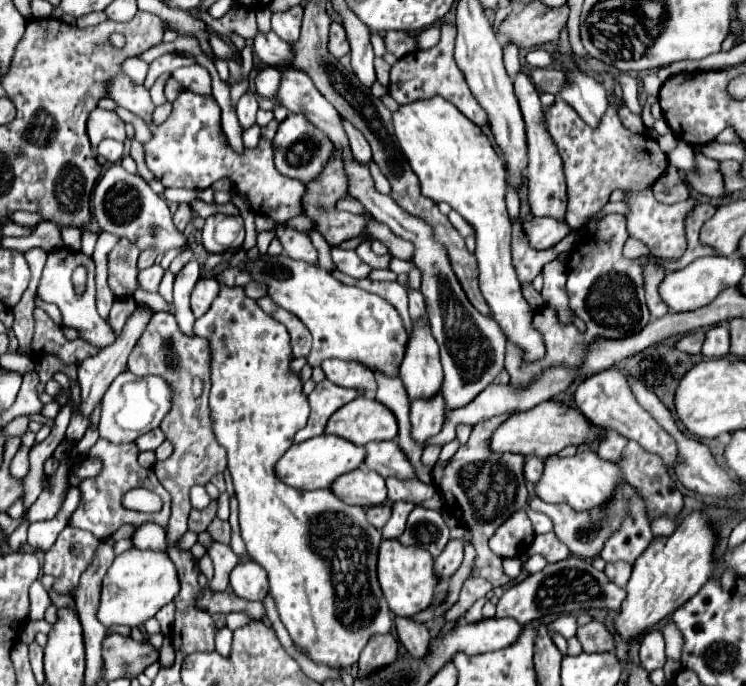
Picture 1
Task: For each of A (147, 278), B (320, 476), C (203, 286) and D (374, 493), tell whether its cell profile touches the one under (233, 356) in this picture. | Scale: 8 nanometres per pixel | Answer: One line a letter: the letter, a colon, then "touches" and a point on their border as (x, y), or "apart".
A: apart
B: touches (284, 482)
C: touches (211, 303)
D: touches (344, 501)

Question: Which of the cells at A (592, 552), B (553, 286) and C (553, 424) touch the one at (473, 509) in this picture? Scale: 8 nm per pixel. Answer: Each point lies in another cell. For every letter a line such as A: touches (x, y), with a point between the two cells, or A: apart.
A: touches (542, 513)
B: apart
C: touches (498, 452)

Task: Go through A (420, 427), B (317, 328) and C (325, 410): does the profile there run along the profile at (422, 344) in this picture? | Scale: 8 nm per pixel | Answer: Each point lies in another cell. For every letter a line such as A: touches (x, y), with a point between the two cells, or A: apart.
A: touches (425, 397)
B: touches (404, 353)
C: apart

